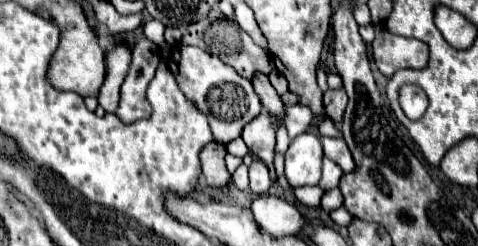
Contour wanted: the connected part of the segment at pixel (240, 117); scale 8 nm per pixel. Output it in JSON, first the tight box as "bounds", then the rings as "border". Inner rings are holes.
{"bounds":[170,45,262,145],"border":[[[176,45],[170,53],[170,71],[174,73],[178,87],[186,93],[188,101],[192,101],[206,117],[216,143],[228,145],[236,137],[240,137],[242,129],[262,113],[262,103],[254,93],[254,87],[248,79],[240,77],[232,67],[224,65],[218,57],[202,51],[194,45]]]}

